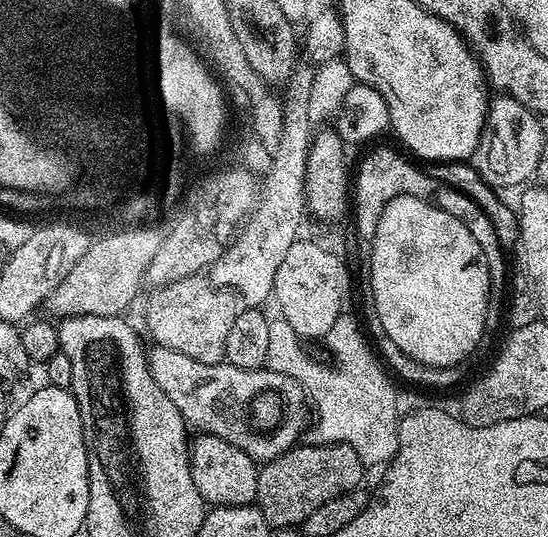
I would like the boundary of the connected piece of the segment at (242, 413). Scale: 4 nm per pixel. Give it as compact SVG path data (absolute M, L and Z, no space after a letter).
M157 345L149 348L148 358L156 385L172 397L172 405L180 409L182 418L191 428L199 427L199 432L215 435L236 445L236 449L244 449L244 453L256 461L276 459L299 442L298 434L306 423L306 411L308 415L308 396L297 381L284 375L276 377L276 372L272 381L270 371L268 391L276 399L278 415L256 415L258 403L250 399L258 383L254 371L236 369L236 365L225 361L201 363L184 353L176 353L176 349Z

